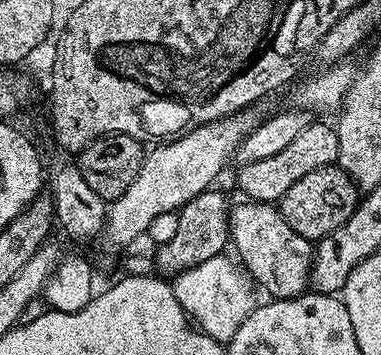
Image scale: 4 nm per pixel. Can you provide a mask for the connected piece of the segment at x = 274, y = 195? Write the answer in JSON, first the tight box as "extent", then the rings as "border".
{"extent":[236,123,336,203],"border":[[[311,123],[307,127],[307,131],[300,133],[284,151],[279,151],[279,155],[270,155],[267,159],[259,159],[250,165],[240,166],[236,170],[238,172],[237,185],[245,192],[244,196],[248,200],[277,203],[280,202],[283,195],[287,195],[287,191],[291,191],[291,187],[295,183],[299,183],[299,179],[303,179],[303,175],[307,175],[324,165],[334,164],[336,160],[336,128],[332,124],[317,125],[317,123]]]}

